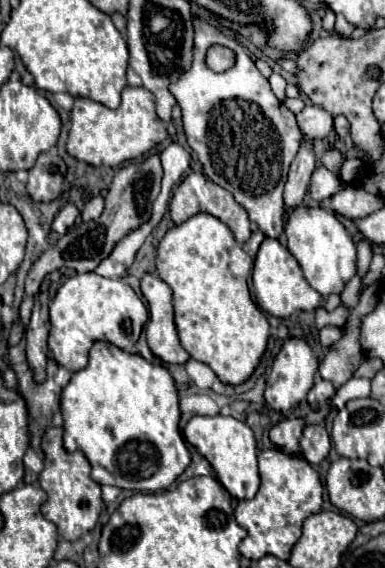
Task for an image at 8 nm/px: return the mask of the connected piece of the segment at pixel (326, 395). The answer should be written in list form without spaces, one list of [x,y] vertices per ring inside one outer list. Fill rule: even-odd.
[[[316,379],[314,387],[312,387],[310,393],[308,393],[308,403],[310,403],[310,405],[320,405],[320,403],[328,401],[334,393],[336,393],[336,389],[334,389],[334,385],[332,385],[330,381]]]

